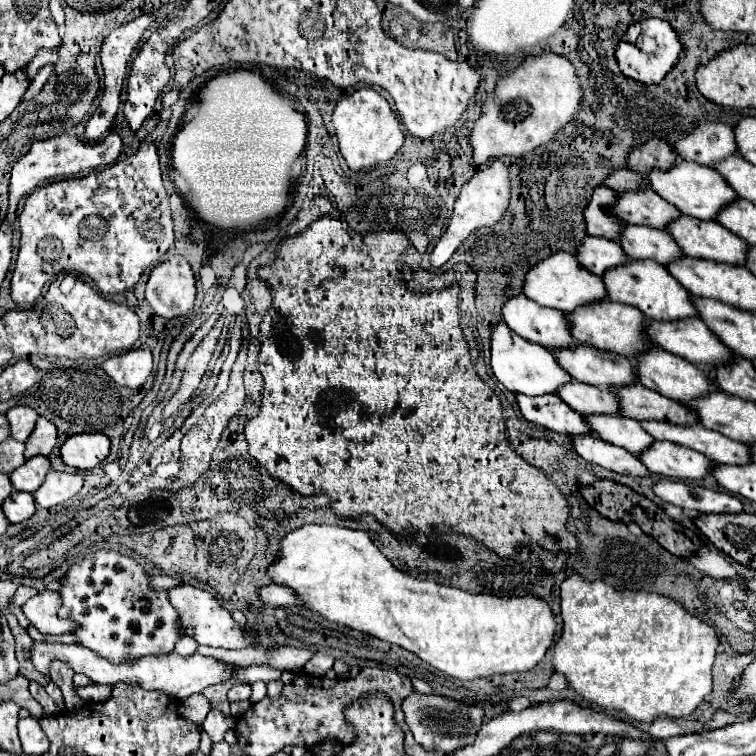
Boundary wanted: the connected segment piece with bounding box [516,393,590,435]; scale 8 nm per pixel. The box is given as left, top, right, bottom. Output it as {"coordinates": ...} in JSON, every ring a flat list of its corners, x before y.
{"coordinates":[[516,393,516,401,520,407,520,413,532,423,540,423,562,435,590,433,582,415,572,411,558,395,528,397,528,395]]}

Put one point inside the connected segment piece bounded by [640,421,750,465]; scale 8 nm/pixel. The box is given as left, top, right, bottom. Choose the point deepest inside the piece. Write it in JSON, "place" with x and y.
{"place":[720,449]}

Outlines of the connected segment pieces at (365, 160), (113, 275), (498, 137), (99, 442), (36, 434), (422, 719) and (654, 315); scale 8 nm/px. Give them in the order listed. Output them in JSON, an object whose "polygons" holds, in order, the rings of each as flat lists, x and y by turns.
{"polygons":[[[368,87,342,97,334,109,332,123,336,129,340,153,352,171,390,161,404,143,402,127,396,121,396,115,390,109,388,101,380,93]],[[142,145,134,155,88,177,70,177,36,189,20,213,20,231,20,251,12,273,14,283,10,283,10,295,18,305,32,305,40,297,42,287,60,271,88,275,102,293,132,289,140,281,140,275,152,269,174,243,172,215,160,177,156,145]],[[556,53,526,57,512,73,498,79,494,93,482,105,482,115,468,137,474,163,482,165,492,157,520,157,526,151,548,143,550,127,568,123,570,111,578,111,580,101,582,89,570,61]],[[80,433,68,437,60,447,60,459,74,469,92,469,110,453,110,441,104,433]],[[40,417,36,421,36,427,34,427,30,439,26,441,24,457,30,459,34,455,50,455,50,451,56,445,56,437,58,437,58,431,52,425,52,421,48,421,46,417]],[[414,691,414,695,404,699,402,711,416,743,422,745,424,749,440,751,444,755,450,755,460,747,472,745,476,733,484,723,484,709,480,705,466,705,462,701,444,695,424,695,418,691]],[[628,261,620,267,612,267,612,271,606,271,602,275,602,279,604,279,604,287,608,291,608,297,612,301,632,305,632,307,640,309,650,319,674,321,674,319,698,317,696,309,692,307,690,293,666,271,666,267,660,267,660,263]]]}

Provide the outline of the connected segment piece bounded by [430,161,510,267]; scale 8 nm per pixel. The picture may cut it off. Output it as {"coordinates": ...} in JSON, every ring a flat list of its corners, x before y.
{"coordinates":[[494,161,484,169,478,169,476,175,464,183,464,187,460,189,460,195,454,201,454,211,452,211,452,219,448,229,444,231,444,235,438,239,438,243,434,245,432,253,430,253,430,261,432,267,442,267,452,253,458,249,458,245,474,231,480,227,488,227,494,225,496,221,500,221,500,217,504,215,504,211,508,209,508,199,510,199,510,177,508,177,508,165,504,165,502,161]]}

